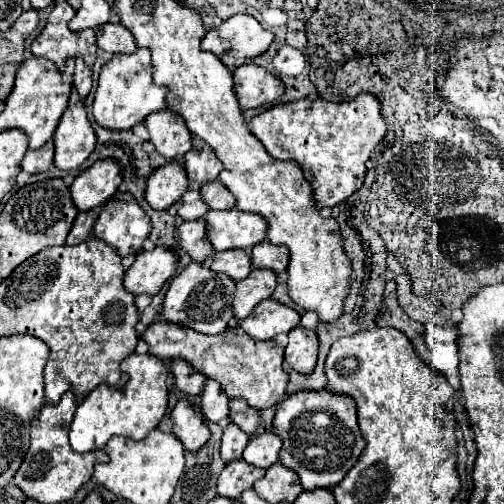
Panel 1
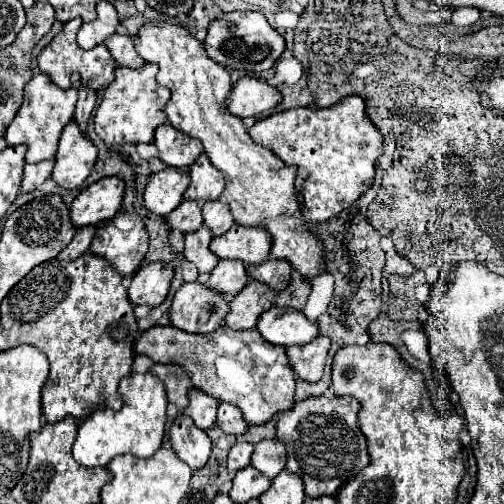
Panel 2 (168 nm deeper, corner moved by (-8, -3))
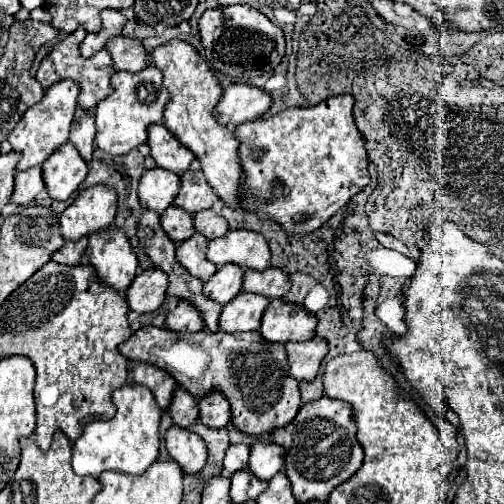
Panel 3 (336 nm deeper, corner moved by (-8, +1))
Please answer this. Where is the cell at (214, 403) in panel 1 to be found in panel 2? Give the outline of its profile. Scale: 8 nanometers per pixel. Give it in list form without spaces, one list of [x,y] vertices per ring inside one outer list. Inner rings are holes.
[[[192,389],[186,415],[190,415],[194,419],[196,427],[210,429],[216,425],[218,405],[220,405],[220,401],[216,397],[210,397],[208,393],[202,393],[200,389]]]

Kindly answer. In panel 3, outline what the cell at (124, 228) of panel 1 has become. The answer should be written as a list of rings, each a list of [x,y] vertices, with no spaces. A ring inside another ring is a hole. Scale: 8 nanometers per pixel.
[[[108,227],[100,233],[92,233],[86,257],[96,269],[98,281],[106,287],[126,291],[136,277],[138,259],[122,229]]]

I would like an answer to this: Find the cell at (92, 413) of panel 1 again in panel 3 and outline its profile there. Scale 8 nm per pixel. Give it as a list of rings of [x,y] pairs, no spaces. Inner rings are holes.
[[[128,383],[112,393],[112,403],[116,405],[116,415],[110,421],[94,421],[92,425],[86,425],[80,439],[72,445],[72,471],[76,475],[98,477],[104,471],[142,475],[158,459],[162,411],[156,409],[152,393],[140,389],[140,385]]]

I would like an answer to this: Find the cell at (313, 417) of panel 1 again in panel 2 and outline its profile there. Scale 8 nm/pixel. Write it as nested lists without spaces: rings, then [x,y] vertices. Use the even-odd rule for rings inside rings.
[[[320,395],[294,403],[292,409],[276,415],[276,439],[288,449],[286,469],[302,477],[308,497],[336,495],[342,485],[370,463],[366,437],[358,427],[358,409],[360,403],[354,397]]]

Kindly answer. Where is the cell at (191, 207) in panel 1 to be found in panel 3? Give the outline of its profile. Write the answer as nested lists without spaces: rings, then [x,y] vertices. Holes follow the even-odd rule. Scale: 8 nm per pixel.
[[[174,205],[160,215],[160,225],[174,243],[182,243],[196,233],[192,229],[192,215],[184,213],[182,209],[176,209]]]

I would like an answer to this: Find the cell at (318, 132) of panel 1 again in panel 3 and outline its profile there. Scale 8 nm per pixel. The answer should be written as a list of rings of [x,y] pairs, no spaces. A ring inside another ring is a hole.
[[[336,95],[324,99],[314,107],[292,107],[276,113],[274,117],[262,117],[238,125],[234,129],[234,137],[240,141],[238,157],[244,173],[238,199],[240,209],[270,217],[288,235],[302,235],[322,227],[340,207],[344,207],[358,191],[362,191],[370,181],[368,157],[364,149],[364,139],[354,123],[352,107],[354,107],[352,95]],[[274,181],[278,181],[284,191],[280,197],[270,201]]]

